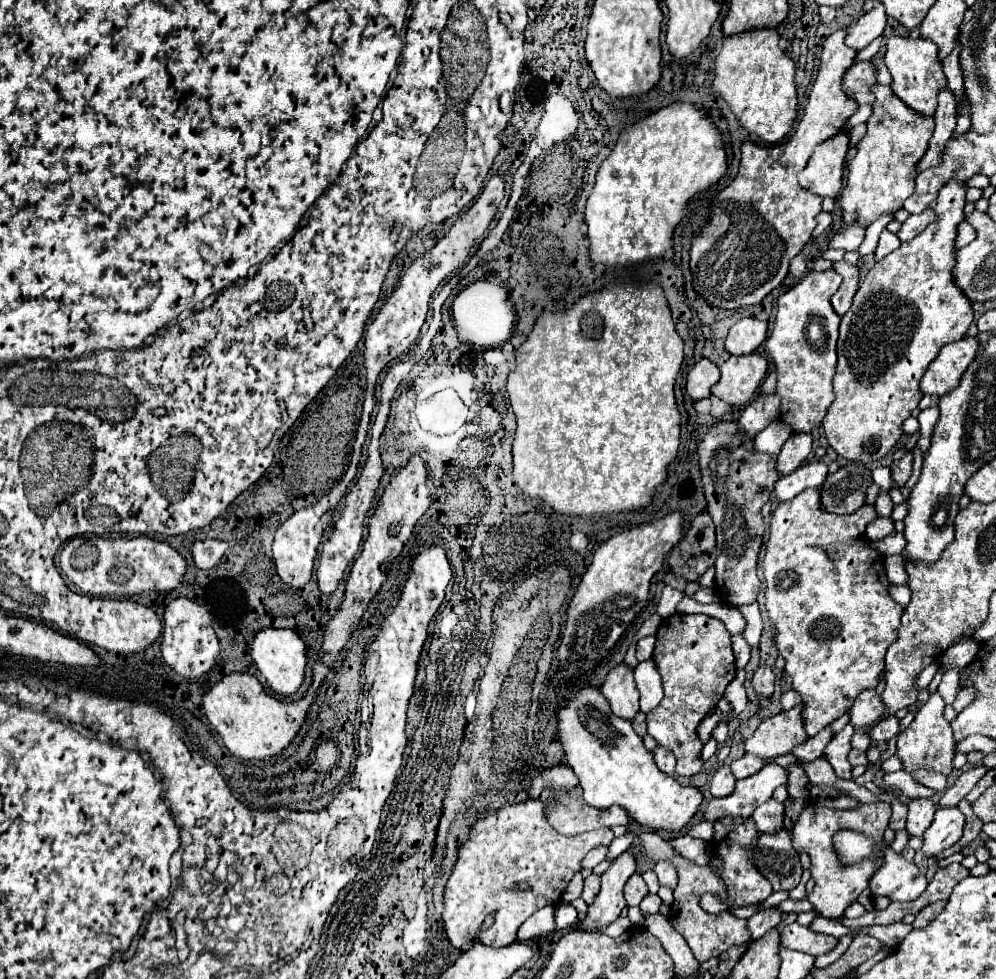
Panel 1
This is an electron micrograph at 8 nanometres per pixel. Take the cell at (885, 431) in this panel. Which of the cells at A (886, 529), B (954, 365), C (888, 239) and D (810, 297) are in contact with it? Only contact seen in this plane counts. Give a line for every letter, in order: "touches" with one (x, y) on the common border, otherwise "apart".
A: apart
B: touches (934, 358)
C: touches (889, 252)
D: touches (835, 371)

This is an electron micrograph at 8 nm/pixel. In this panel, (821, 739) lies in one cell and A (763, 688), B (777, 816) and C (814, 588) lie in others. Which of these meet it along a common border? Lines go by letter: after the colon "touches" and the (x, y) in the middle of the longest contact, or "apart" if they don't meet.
A: apart
B: apart
C: touches (820, 731)

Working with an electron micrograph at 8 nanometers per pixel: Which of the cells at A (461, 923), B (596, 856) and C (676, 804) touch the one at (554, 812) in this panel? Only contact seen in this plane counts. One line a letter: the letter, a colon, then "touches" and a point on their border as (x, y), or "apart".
A: touches (558, 830)
B: apart
C: touches (588, 802)

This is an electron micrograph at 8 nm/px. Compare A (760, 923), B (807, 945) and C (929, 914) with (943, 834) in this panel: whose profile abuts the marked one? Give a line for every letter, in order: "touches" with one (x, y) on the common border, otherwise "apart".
A: apart
B: apart
C: apart

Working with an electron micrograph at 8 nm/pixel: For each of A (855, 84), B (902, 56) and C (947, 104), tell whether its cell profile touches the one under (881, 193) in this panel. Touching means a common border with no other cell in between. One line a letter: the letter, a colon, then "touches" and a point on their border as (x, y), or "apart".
A: touches (873, 94)
B: touches (907, 104)
C: touches (927, 143)

